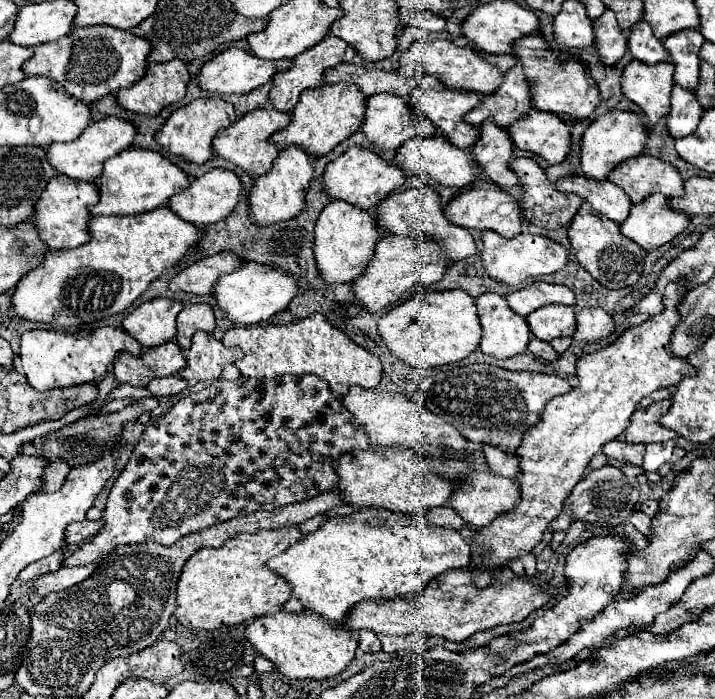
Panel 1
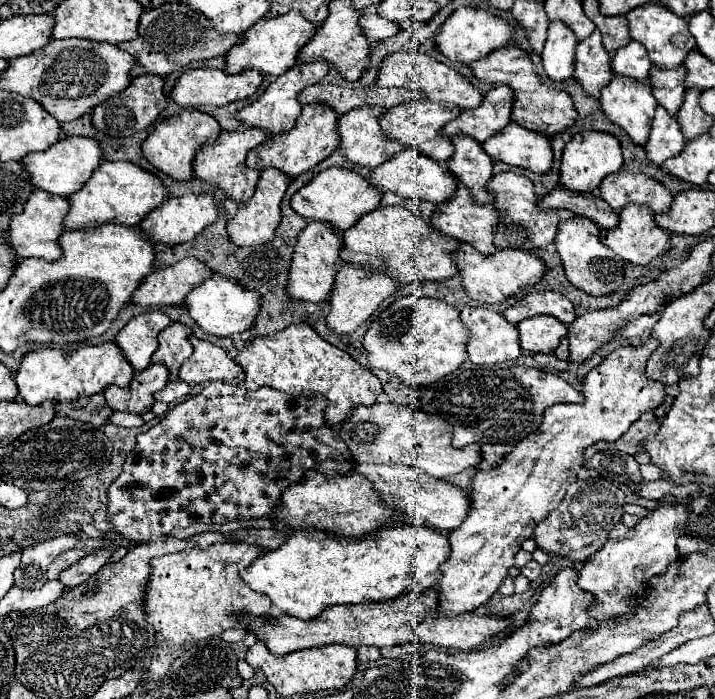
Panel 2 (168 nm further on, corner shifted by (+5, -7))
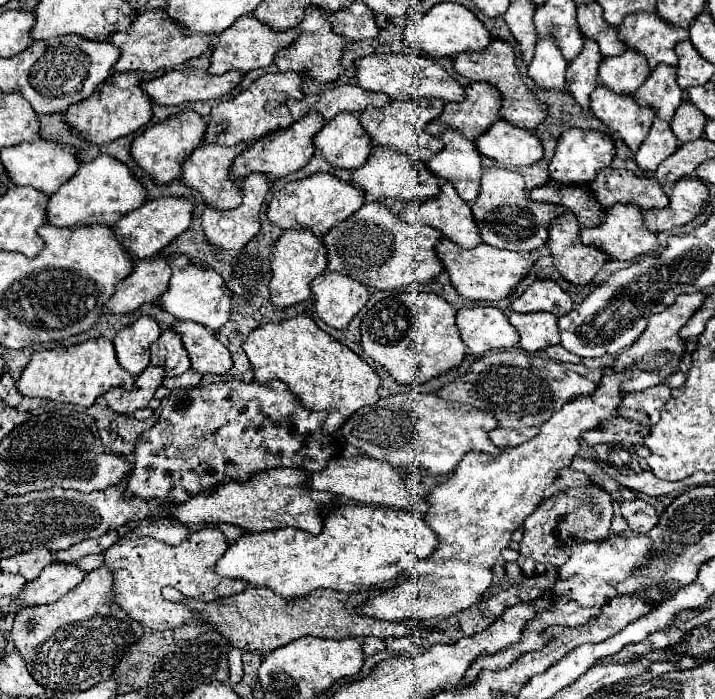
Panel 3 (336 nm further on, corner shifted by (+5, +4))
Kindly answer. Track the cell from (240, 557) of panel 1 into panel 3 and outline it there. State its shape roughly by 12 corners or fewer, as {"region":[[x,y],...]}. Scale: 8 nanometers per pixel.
{"region":[[217,527],[179,547],[153,537],[105,551],[115,601],[153,631],[197,619],[179,601],[211,601],[251,585],[215,573],[229,549]]}

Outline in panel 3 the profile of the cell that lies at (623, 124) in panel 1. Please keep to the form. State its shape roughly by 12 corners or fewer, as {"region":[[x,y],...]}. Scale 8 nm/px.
{"region":[[569,129],[557,141],[549,175],[591,183],[611,165],[607,133]]}

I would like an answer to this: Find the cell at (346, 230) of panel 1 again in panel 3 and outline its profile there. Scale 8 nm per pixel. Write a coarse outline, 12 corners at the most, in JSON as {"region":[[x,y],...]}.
{"region":[[287,229],[271,255],[271,301],[311,297],[327,267],[323,237]]}

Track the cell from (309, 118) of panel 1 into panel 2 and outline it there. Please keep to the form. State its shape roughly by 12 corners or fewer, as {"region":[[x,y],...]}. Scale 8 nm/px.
{"region":[[303,106],[293,130],[247,154],[255,170],[287,178],[311,170],[339,146],[337,114]]}

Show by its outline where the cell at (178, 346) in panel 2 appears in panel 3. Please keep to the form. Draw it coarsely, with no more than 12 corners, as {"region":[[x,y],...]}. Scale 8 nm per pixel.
{"region":[[171,327],[151,345],[151,363],[177,377],[191,367]]}

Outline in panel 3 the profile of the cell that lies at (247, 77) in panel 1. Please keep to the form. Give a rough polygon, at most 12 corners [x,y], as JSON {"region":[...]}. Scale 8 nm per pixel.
{"region":[[173,69],[143,83],[151,101],[181,105],[231,93],[241,71]]}

